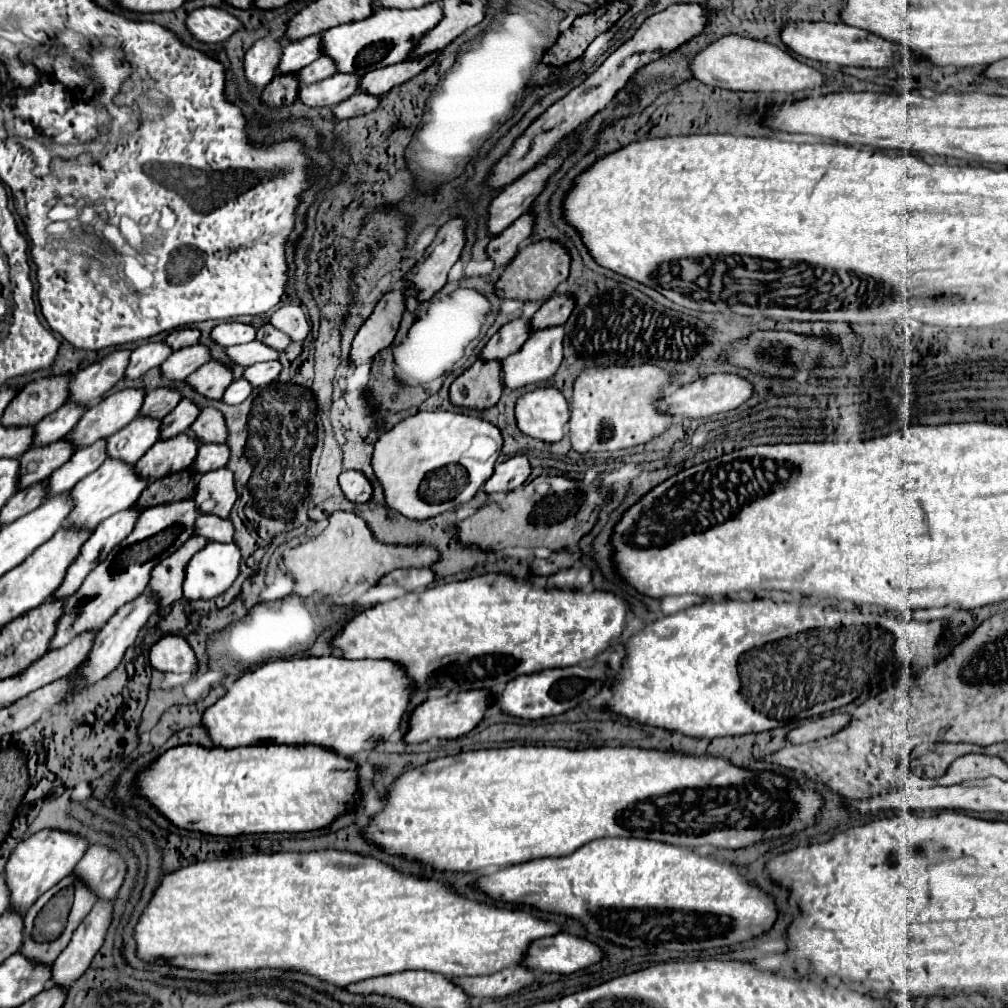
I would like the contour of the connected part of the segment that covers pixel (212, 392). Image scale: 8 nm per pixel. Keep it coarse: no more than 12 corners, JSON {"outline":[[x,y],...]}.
{"outline":[[209,360],[185,382],[219,400],[231,384],[231,368]]}

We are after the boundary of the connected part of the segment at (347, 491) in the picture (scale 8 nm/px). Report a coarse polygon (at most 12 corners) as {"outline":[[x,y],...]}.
{"outline":[[357,470],[341,472],[339,486],[355,502],[373,494],[369,480]]}

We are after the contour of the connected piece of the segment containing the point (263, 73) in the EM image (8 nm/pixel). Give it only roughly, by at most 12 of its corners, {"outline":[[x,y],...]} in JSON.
{"outline":[[281,38],[257,40],[247,50],[247,84],[265,88],[275,76]]}

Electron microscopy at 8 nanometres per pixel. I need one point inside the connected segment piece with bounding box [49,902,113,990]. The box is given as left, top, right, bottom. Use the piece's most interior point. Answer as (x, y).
(71, 964)

